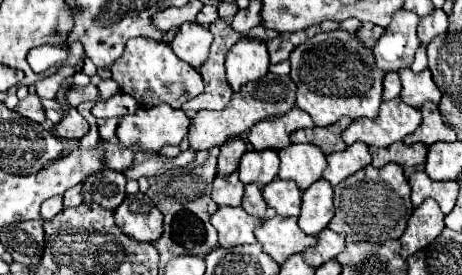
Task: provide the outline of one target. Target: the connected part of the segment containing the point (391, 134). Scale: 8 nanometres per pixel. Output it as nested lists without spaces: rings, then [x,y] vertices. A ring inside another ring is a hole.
[[[399,97],[381,103],[377,119],[355,119],[345,131],[343,141],[347,145],[363,141],[371,147],[389,147],[401,141],[405,135],[413,133],[421,125],[421,111],[403,103]]]

